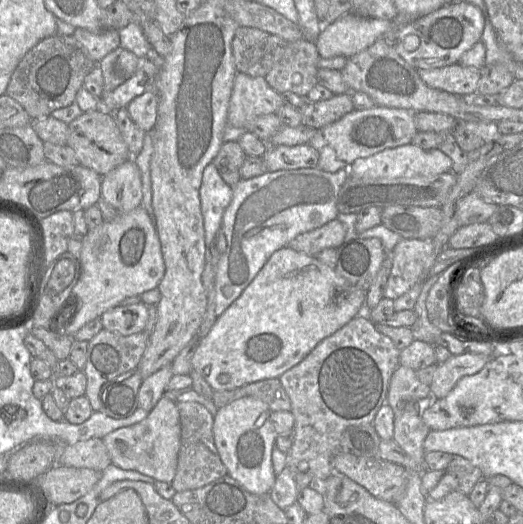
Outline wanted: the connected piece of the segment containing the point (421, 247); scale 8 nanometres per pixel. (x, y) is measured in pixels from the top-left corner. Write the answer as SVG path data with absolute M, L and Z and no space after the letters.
M402 238L391 251L392 268L384 297L396 300L429 276L438 254L431 239Z

